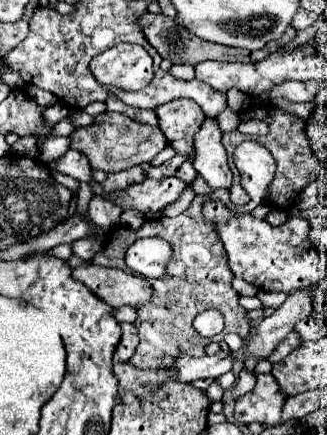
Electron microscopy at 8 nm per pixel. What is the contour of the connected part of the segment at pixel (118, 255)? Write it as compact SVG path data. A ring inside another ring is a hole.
M219 189L209 196L196 195L190 206L177 216L177 218L163 217L158 219L145 220L139 230L133 230L129 226L117 226L107 232L103 248L93 256L91 264L107 266L107 268L121 268L129 270L125 264L125 252L127 248L137 239L147 237L159 237L171 244L173 254L167 262L167 274L159 280L149 280L153 286L153 300L149 304L135 306L137 320L135 326L139 330L139 346L135 354L131 356L131 364L137 368L155 368L157 364L173 364L179 354L187 354L193 358L205 356L205 346L209 342L221 342L225 334L235 332L241 338L247 338L251 332L251 320L247 320L247 310L239 306L239 294L233 290L231 280L233 272L229 270L225 262L225 248L217 236L217 228L203 218L203 205L209 199L221 201L233 214L245 214L251 212L249 204L235 206L230 200L230 190ZM193 220L193 222L191 222ZM205 308L217 308L221 310L225 318L225 328L221 334L213 338L203 338L193 328L193 318L203 312Z

